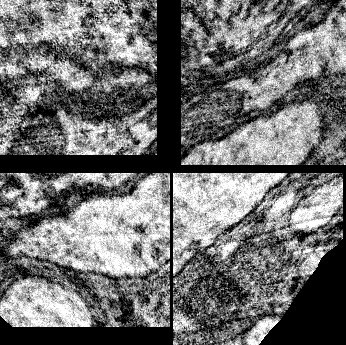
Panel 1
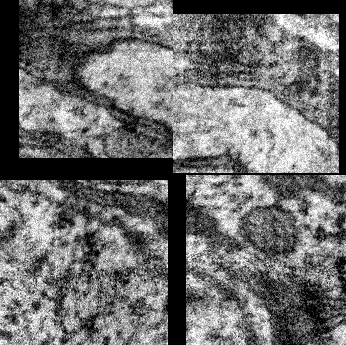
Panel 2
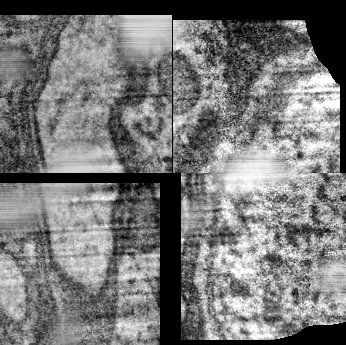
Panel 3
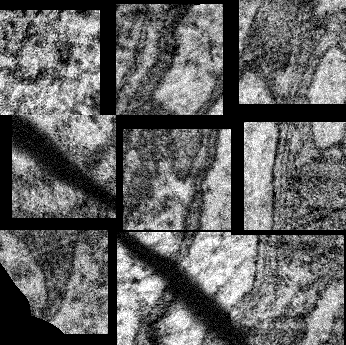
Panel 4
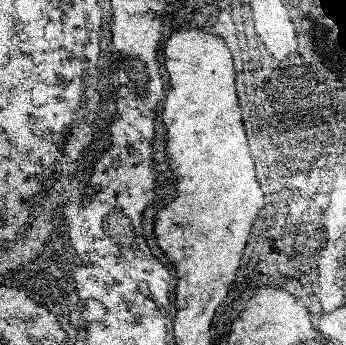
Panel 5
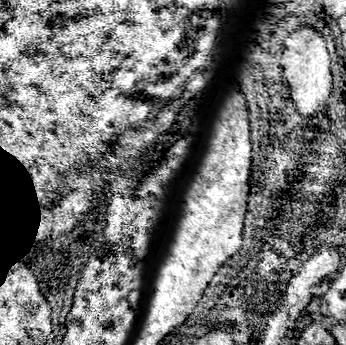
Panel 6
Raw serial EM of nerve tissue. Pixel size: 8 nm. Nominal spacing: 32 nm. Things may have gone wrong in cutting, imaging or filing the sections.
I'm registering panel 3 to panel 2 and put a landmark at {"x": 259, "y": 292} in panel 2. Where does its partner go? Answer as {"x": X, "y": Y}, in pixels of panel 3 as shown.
{"x": 245, "y": 75}

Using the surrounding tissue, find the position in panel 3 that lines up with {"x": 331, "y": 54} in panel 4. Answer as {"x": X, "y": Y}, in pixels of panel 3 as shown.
{"x": 22, "y": 313}

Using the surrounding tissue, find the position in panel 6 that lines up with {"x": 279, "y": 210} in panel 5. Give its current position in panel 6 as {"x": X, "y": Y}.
{"x": 253, "y": 262}

